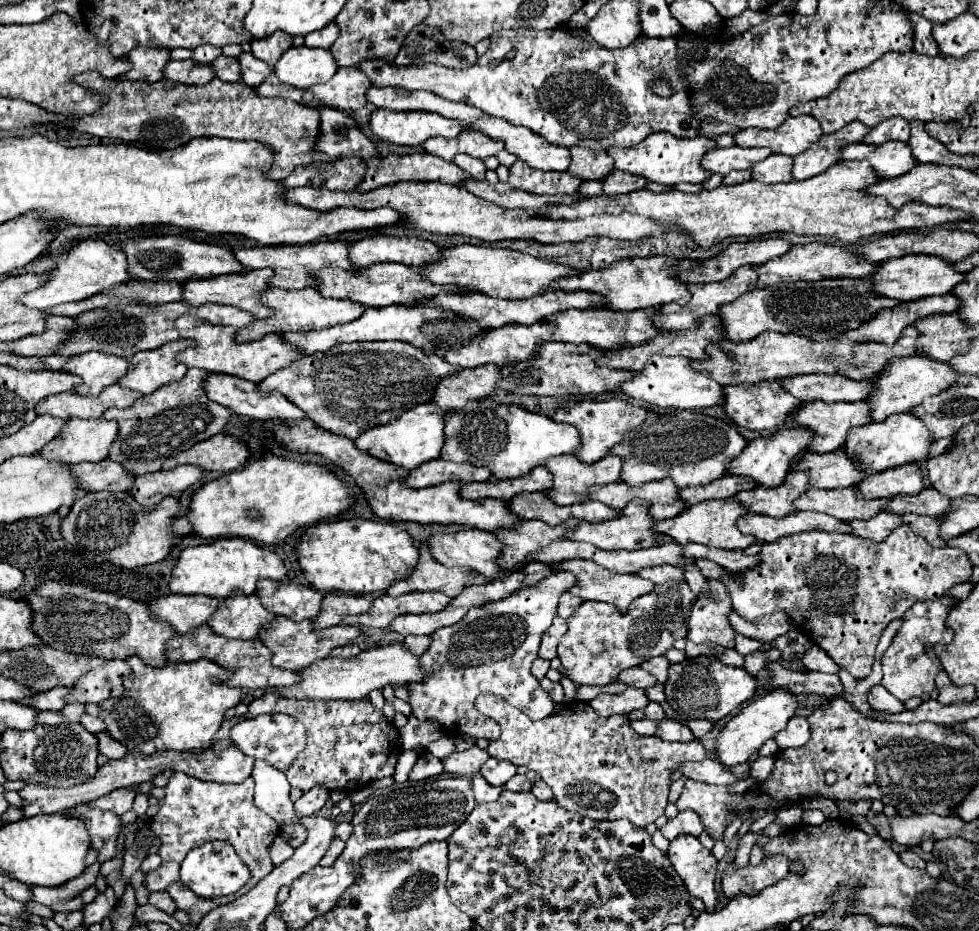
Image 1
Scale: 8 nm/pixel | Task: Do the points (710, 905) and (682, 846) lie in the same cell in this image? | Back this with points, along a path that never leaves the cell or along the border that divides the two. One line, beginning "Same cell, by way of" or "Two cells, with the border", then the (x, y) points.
Same cell, by way of (705, 883), (684, 870)

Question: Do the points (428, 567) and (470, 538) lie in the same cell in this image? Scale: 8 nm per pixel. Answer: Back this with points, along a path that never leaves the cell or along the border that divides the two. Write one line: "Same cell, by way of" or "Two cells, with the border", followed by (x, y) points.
Two cells, with the border (426, 542), (431, 548), (433, 557), (441, 565), (445, 565), (448, 568), (462, 567), (466, 570), (473, 570), (481, 574), (483, 578)

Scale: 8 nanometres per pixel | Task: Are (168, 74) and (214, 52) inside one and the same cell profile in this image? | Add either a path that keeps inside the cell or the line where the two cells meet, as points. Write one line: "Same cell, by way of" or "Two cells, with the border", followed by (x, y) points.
Two cells, with the border (192, 59), (193, 61), (196, 61), (197, 63), (203, 65), (210, 64)

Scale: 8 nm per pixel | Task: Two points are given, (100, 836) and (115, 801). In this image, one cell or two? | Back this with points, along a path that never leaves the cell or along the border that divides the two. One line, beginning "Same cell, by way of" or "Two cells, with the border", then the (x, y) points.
Two cells, with the border (87, 805), (90, 809), (100, 809), (101, 811), (108, 811), (120, 816)

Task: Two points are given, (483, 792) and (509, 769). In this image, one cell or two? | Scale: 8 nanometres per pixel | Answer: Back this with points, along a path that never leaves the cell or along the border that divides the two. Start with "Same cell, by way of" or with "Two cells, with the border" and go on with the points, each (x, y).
Two cells, with the border (480, 774), (485, 778), (485, 781), (493, 785), (493, 787), (504, 788)

